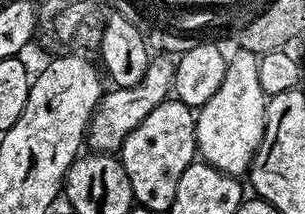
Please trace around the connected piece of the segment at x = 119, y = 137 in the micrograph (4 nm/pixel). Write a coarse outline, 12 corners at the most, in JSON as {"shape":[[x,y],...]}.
{"shape":[[153,58],[136,87],[103,92],[88,145],[121,150],[124,139],[171,96],[175,62]]}

